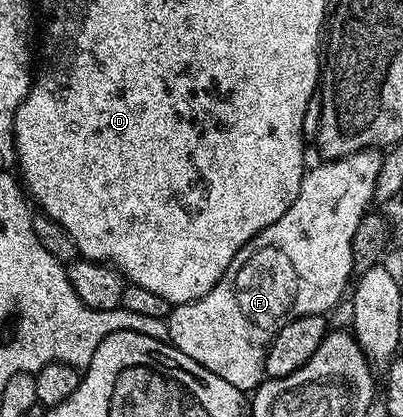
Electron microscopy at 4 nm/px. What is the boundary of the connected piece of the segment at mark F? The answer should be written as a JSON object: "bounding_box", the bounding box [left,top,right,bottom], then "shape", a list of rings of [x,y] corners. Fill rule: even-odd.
{"bounding_box":[168,148,383,392],"shape":[[[375,148],[361,150],[347,158],[323,161],[323,166],[311,165],[302,175],[300,192],[292,208],[288,208],[276,224],[268,224],[268,228],[236,252],[232,264],[228,264],[228,272],[220,276],[212,292],[195,302],[177,303],[171,309],[168,319],[170,345],[184,352],[184,356],[192,356],[192,360],[208,368],[208,372],[216,372],[220,380],[228,380],[232,388],[243,392],[257,390],[266,372],[266,349],[276,332],[280,332],[280,328],[284,328],[292,318],[325,315],[343,301],[345,294],[342,293],[345,290],[347,293],[355,273],[352,236],[356,236],[356,228],[360,228],[362,217],[374,202],[374,189],[382,171],[383,157],[383,151]]]}

